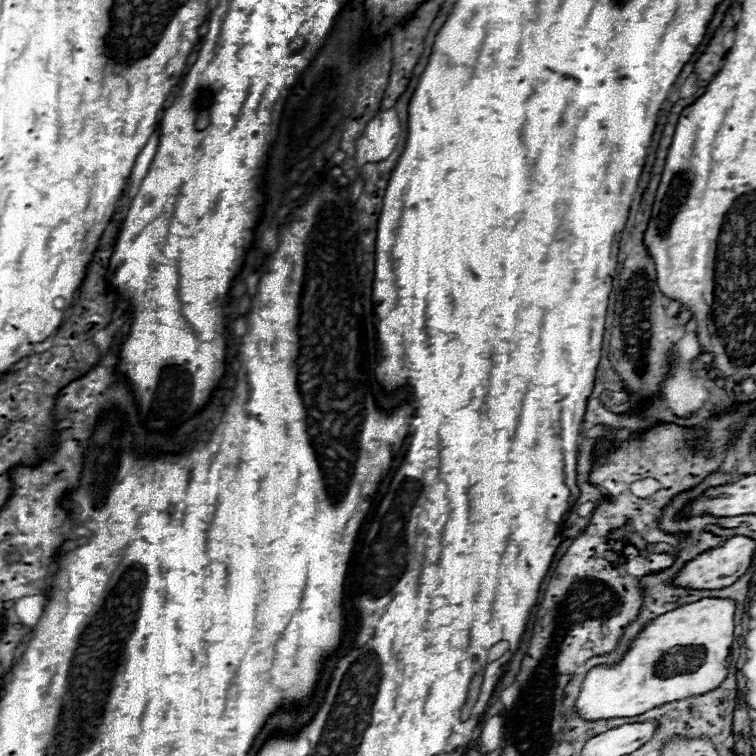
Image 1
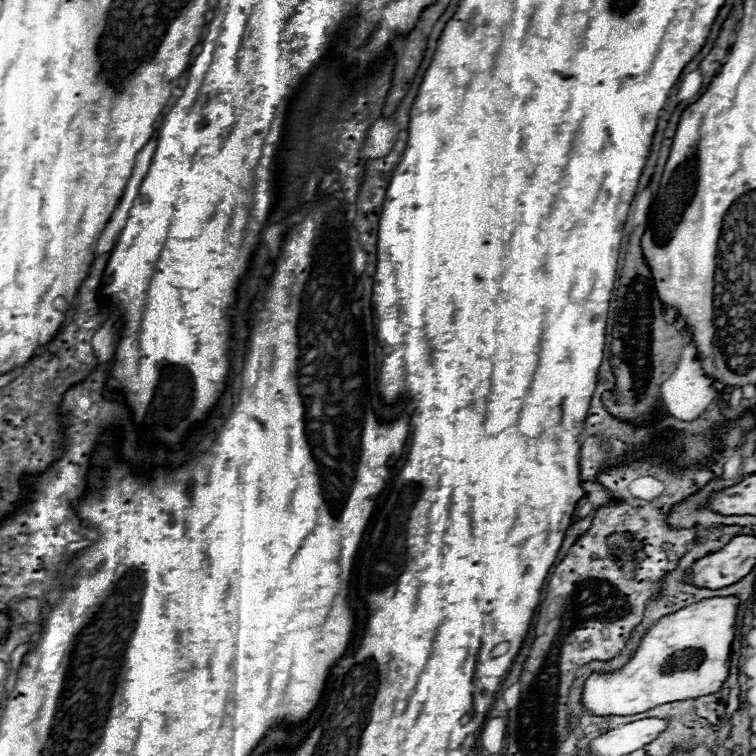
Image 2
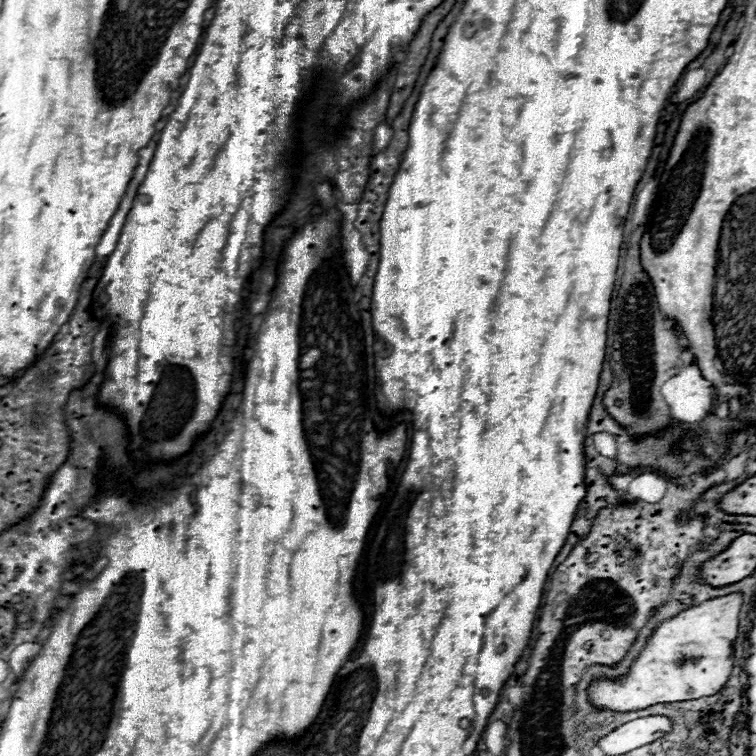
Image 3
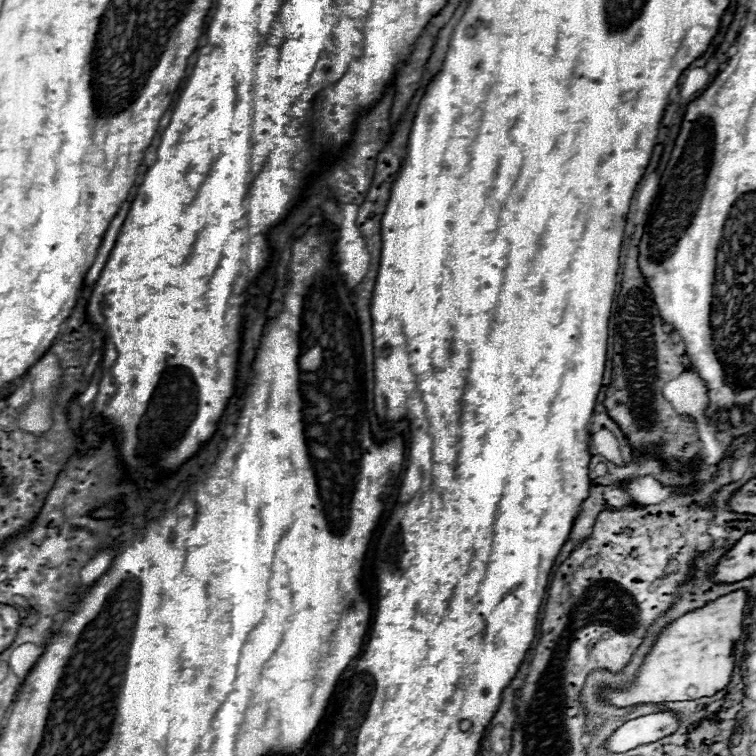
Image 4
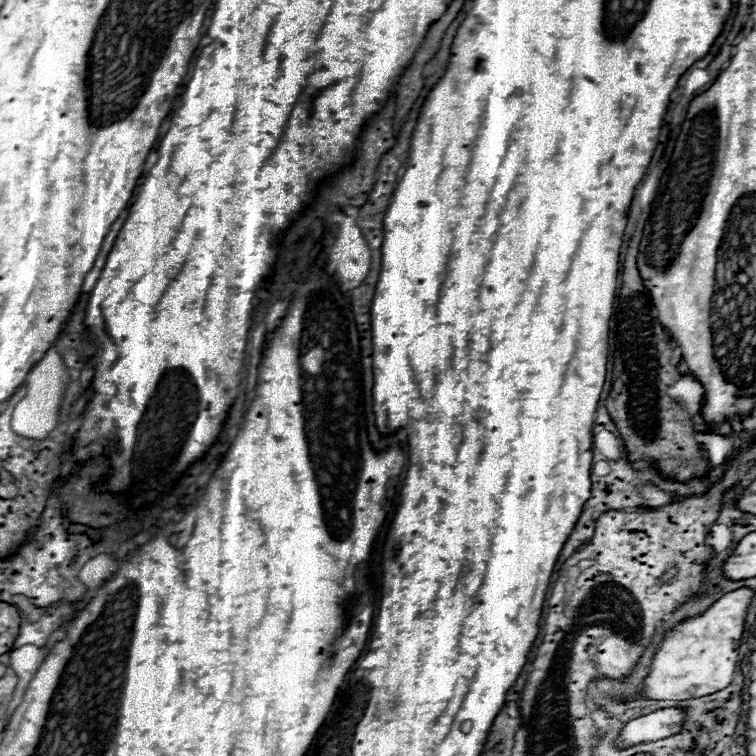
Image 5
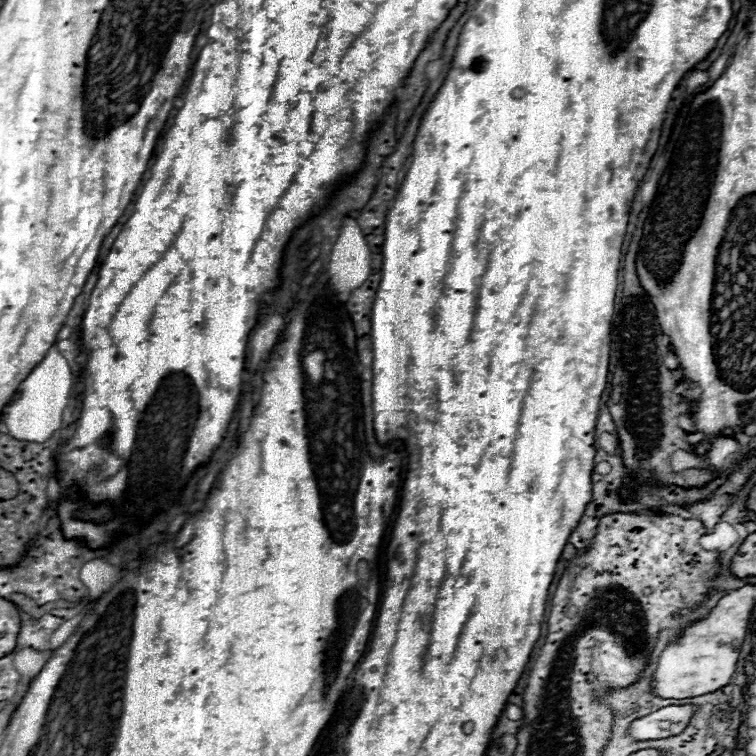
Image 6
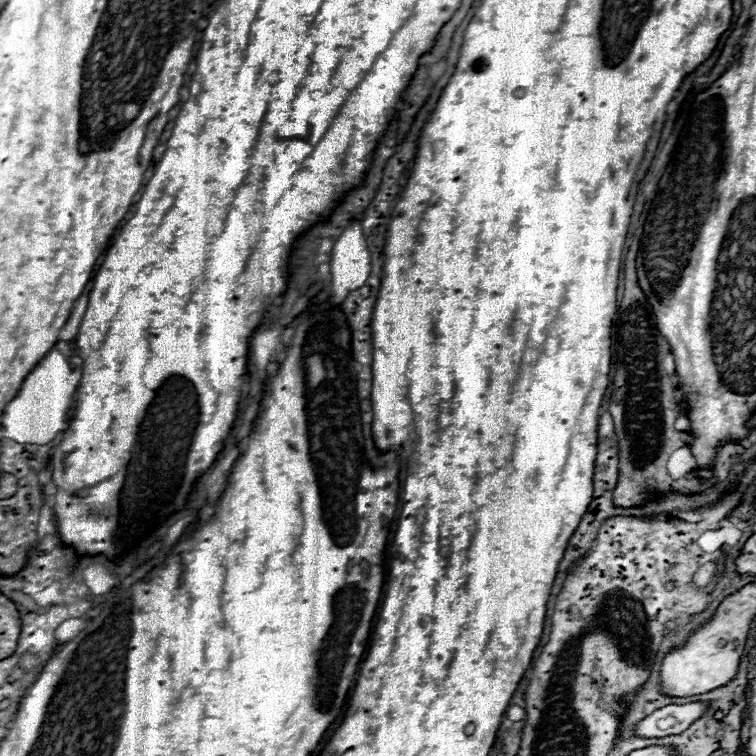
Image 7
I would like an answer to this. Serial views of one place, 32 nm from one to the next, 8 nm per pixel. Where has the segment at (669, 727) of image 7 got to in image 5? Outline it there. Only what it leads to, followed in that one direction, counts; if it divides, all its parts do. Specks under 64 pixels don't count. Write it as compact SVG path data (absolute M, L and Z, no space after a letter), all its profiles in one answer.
M662 708L648 716L630 720L622 730L622 738L626 740L626 746L668 738L680 732L684 728L684 722L686 722L684 708Z

